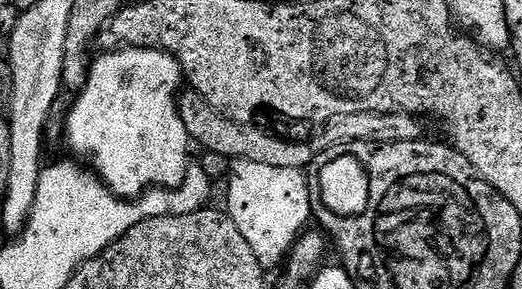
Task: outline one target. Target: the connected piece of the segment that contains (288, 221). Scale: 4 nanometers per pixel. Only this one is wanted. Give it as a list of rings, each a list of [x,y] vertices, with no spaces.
[[[237,160],[228,166],[227,183],[225,211],[237,224],[238,231],[265,269],[280,264],[283,259],[281,249],[290,250],[313,215],[306,174],[300,169]]]

